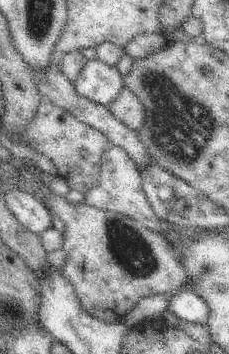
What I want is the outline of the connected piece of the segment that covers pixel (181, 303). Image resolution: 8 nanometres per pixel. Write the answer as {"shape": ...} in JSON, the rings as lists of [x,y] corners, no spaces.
{"shape":[[[195,290],[181,292],[173,297],[168,306],[179,319],[204,325],[211,324],[213,308],[204,298],[197,295]]]}

